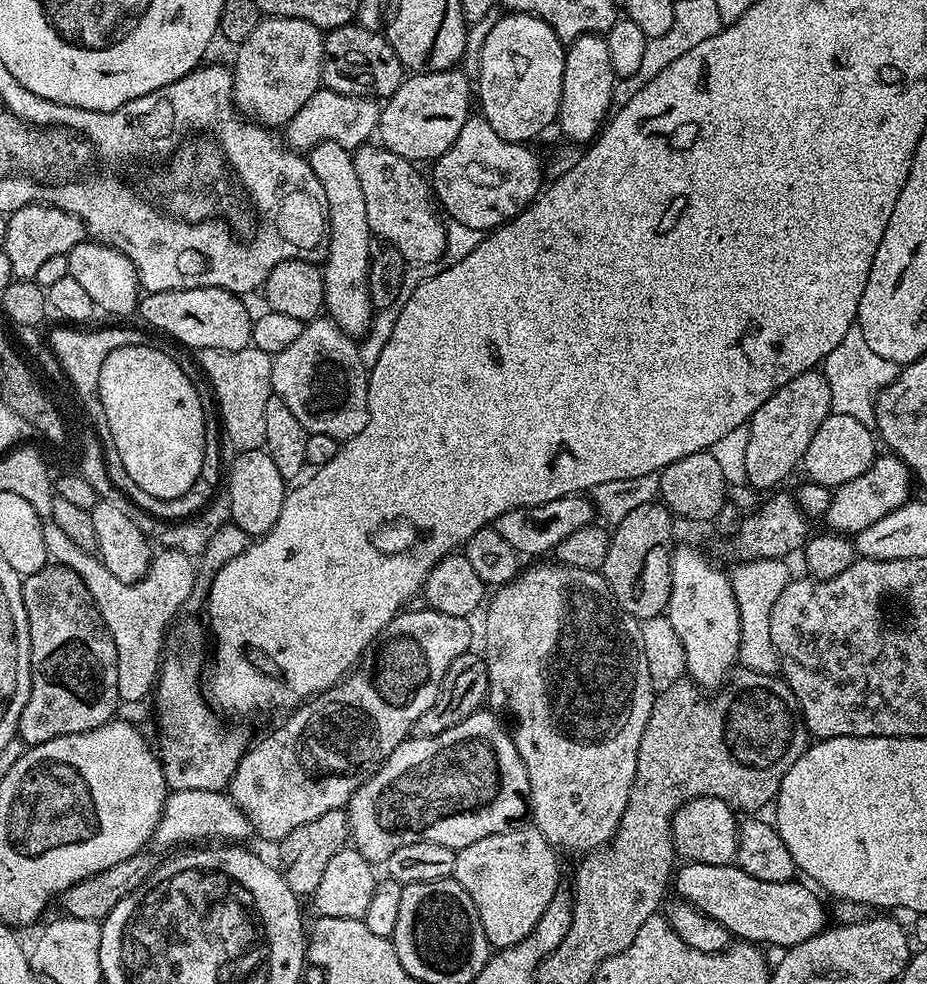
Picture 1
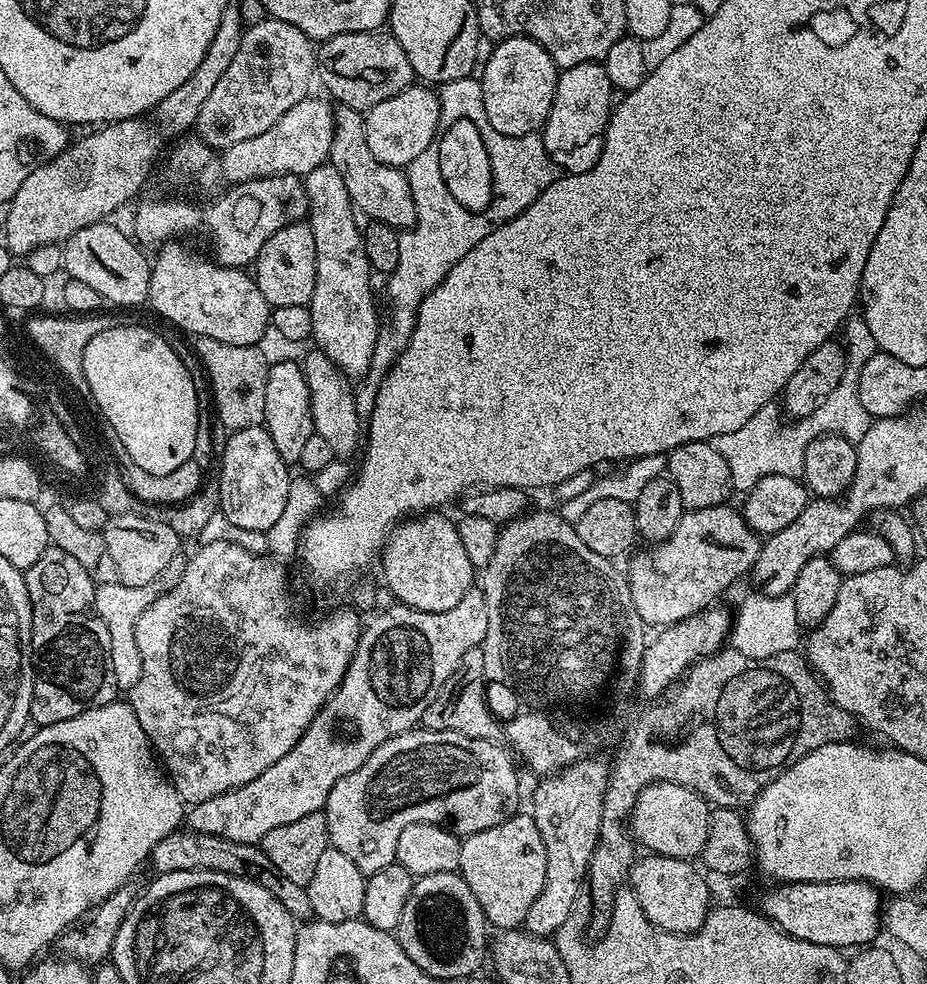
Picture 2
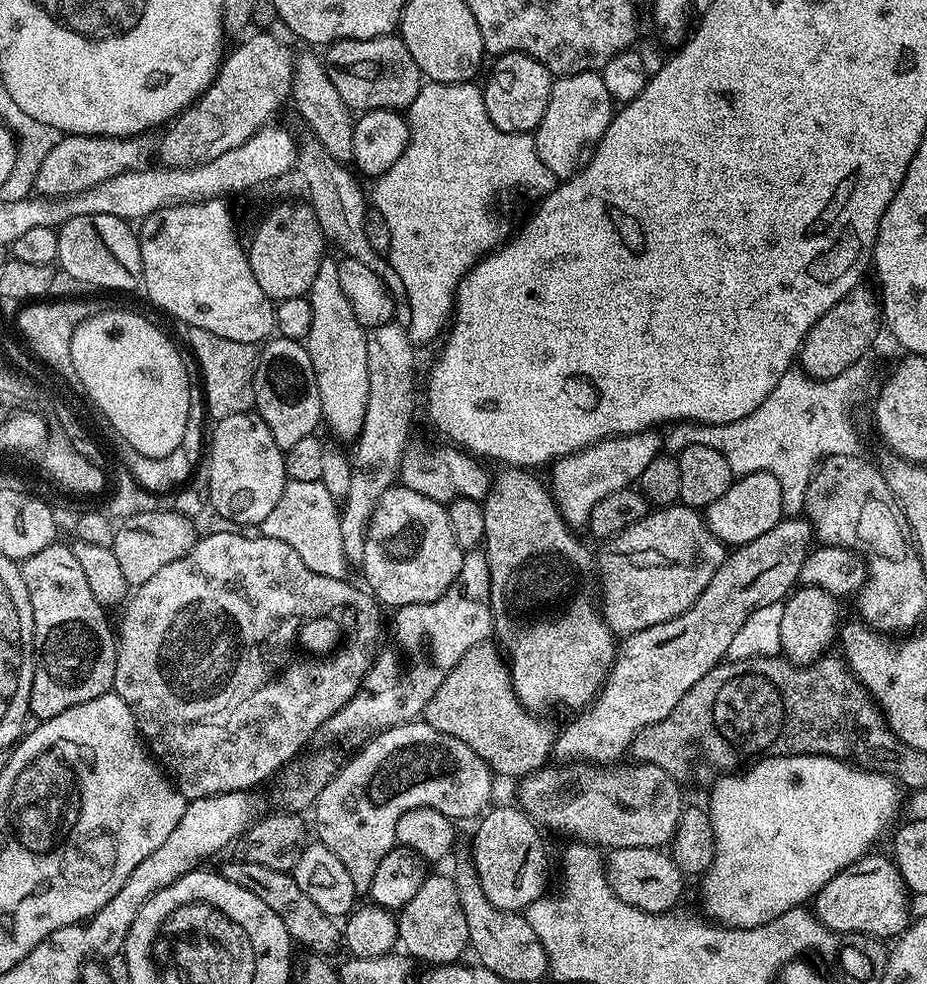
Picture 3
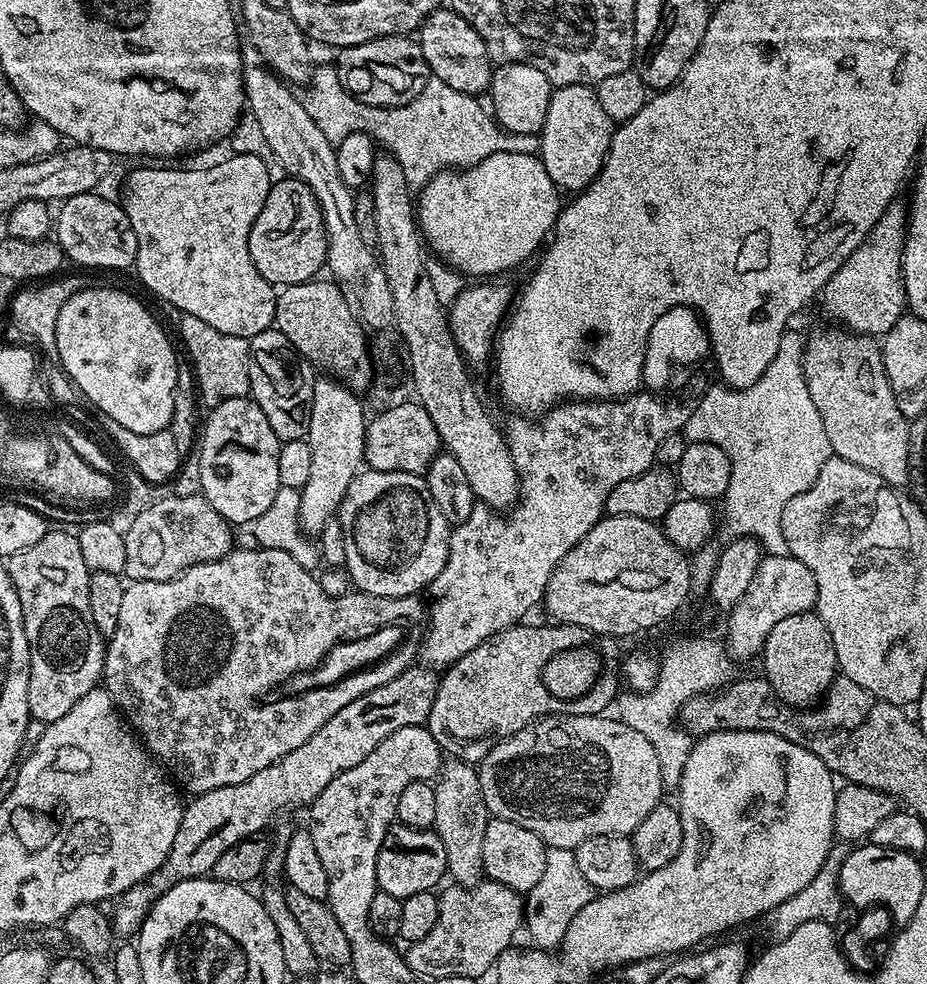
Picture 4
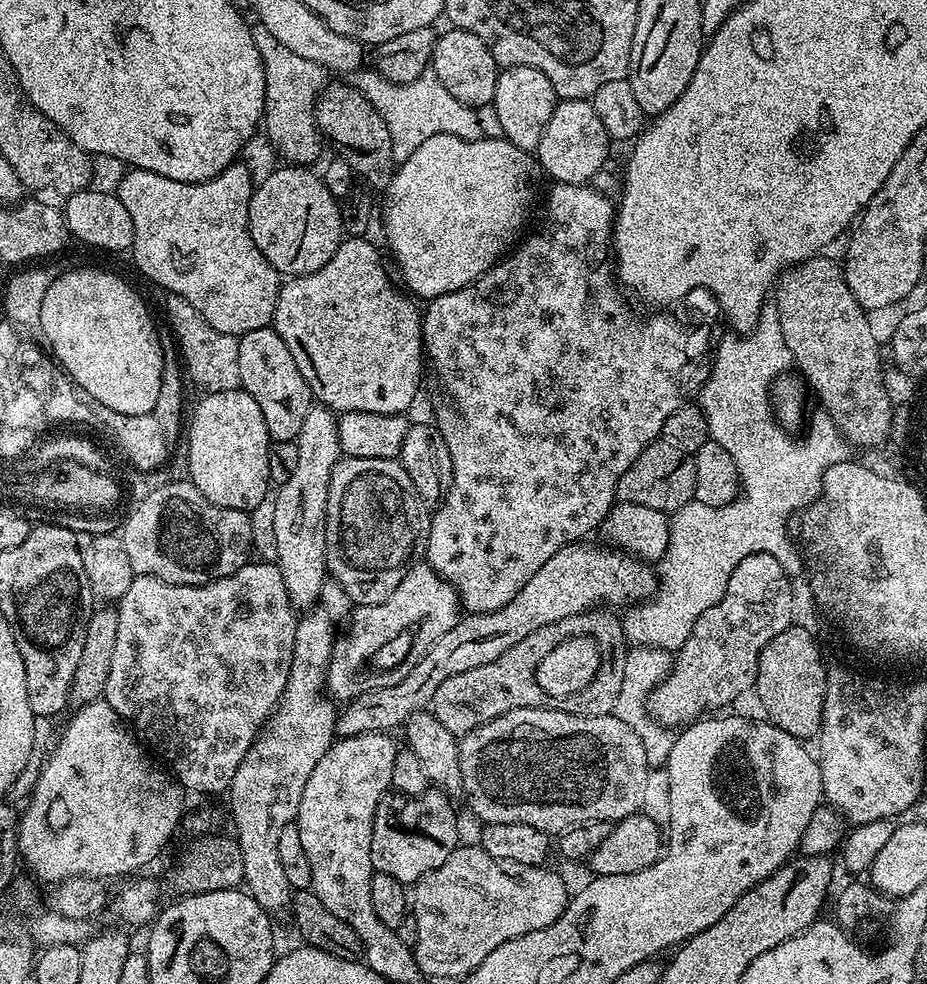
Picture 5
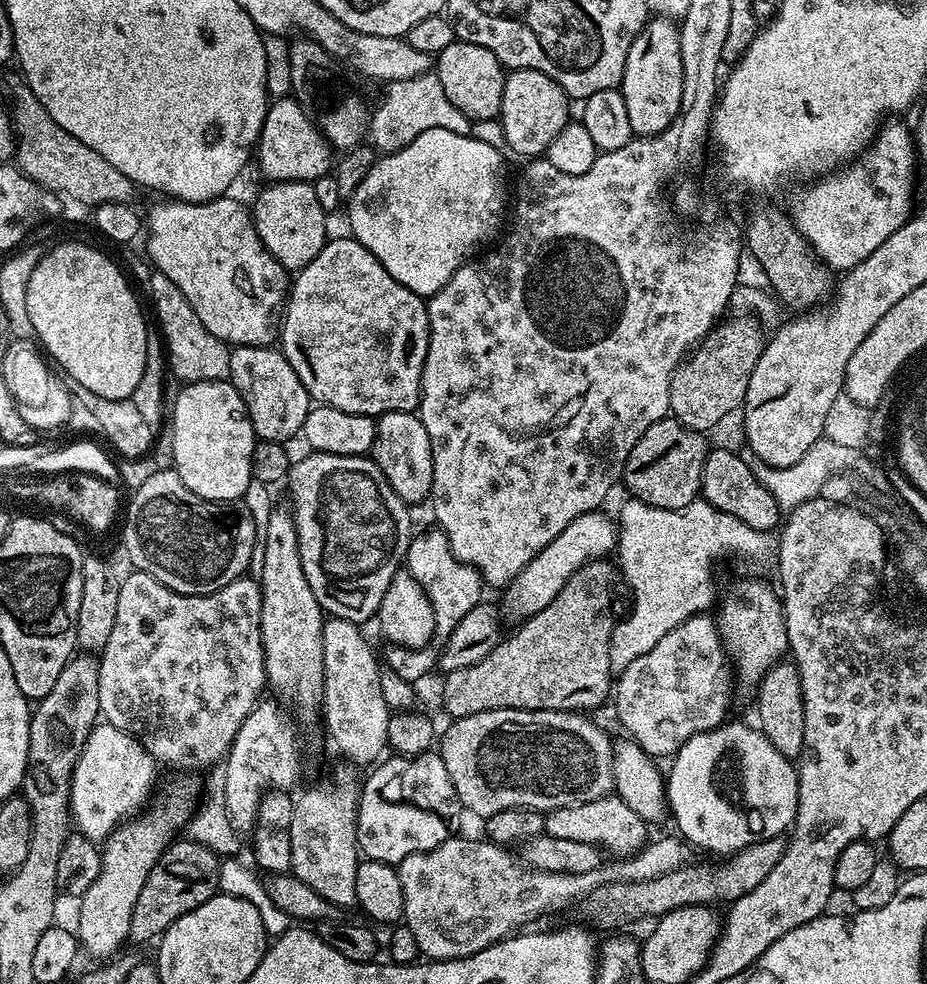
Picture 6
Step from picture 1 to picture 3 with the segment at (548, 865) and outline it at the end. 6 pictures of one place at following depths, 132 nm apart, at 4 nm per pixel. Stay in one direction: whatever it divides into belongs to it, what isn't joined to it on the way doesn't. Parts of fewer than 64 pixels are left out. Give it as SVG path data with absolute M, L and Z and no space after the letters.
M519 806L489 807L479 817L476 837L472 840L472 859L486 897L504 911L519 913L540 896L545 895L544 875L548 872L548 856L544 853L541 829Z

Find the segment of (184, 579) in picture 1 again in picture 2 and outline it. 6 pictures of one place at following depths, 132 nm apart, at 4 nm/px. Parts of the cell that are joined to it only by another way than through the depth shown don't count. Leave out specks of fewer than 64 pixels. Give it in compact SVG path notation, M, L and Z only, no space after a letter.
M177 558L170 562L170 566L154 582L146 586L126 586L125 584L102 584L96 589L96 615L102 618L106 630L110 634L110 658L114 666L116 687L120 690L130 690L142 678L142 654L138 654L136 641L136 623L146 610L159 598L161 592L168 591L182 574L185 561Z

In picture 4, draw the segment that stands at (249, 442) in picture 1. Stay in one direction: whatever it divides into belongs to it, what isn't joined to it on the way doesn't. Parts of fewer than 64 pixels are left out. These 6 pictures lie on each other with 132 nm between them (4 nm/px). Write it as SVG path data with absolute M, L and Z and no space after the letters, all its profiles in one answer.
M181 315L180 340L188 351L190 367L199 395L208 403L215 406L230 398L242 398L250 393L250 366L248 365L248 341L234 334L222 334L222 330L214 330L202 318Z

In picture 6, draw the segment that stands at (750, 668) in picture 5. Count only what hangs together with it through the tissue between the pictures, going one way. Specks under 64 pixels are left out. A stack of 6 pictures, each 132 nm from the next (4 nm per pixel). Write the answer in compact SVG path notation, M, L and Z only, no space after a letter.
M701 614L683 620L678 627L661 638L654 650L646 650L642 658L634 658L624 672L619 673L614 684L616 716L627 735L635 740L645 754L653 758L675 757L676 751L694 734L717 728L725 723L728 703L732 700L734 669L724 651L720 629L711 615Z

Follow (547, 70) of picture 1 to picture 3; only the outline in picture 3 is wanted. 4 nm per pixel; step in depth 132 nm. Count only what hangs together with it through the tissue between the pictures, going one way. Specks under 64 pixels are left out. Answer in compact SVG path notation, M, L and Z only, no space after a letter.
M507 52L505 56L495 57L492 73L488 81L482 84L486 114L490 114L490 122L498 130L507 132L535 133L542 122L542 114L546 114L546 102L550 98L552 81L551 72L534 58L521 52Z

